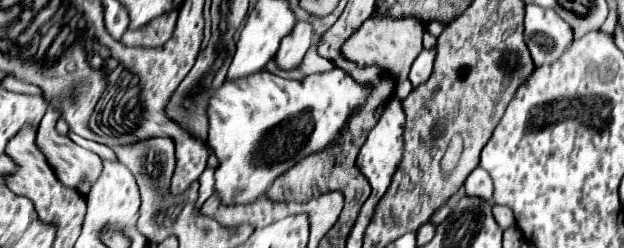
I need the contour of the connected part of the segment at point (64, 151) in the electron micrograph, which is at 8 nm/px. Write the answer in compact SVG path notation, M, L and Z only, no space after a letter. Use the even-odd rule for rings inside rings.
M51 106L47 108L47 114L43 116L39 128L37 128L37 138L35 138L35 144L39 148L39 152L45 156L47 164L51 166L51 170L55 172L57 180L67 186L67 188L79 188L81 184L87 184L87 186L93 186L93 182L97 182L97 178L101 176L101 170L103 170L103 164L101 164L101 158L81 146L77 146L73 140L69 140L69 136L61 136L57 134L55 130L55 122L59 120L59 112L53 110Z

